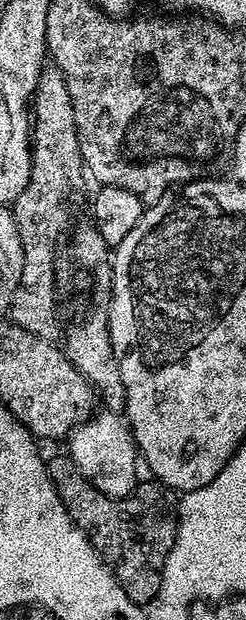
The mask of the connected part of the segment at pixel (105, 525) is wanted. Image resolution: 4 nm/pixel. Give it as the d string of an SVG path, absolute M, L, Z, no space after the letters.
M62 454L46 460L47 475L53 489L57 489L57 497L61 497L69 517L73 517L85 532L87 540L115 574L115 580L127 596L137 604L150 604L151 599L157 597L157 589L161 589L163 566L177 537L179 509L176 492L164 483L151 481L147 495L140 499L135 493L125 499L110 499L79 472L70 454Z

